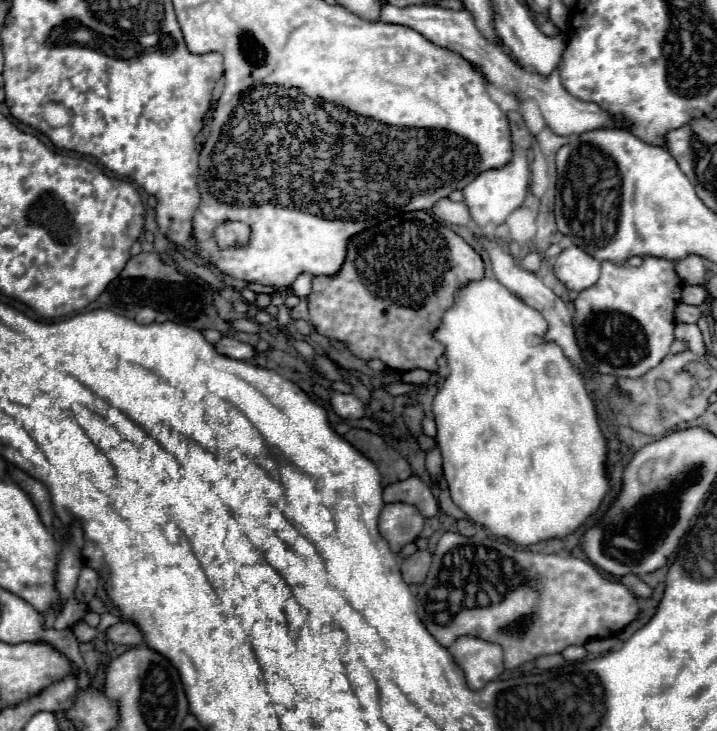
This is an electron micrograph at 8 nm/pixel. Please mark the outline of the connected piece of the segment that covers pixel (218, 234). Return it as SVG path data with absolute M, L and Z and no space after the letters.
M224 222L216 226L214 240L220 248L236 248L244 246L250 240L250 228L242 222Z

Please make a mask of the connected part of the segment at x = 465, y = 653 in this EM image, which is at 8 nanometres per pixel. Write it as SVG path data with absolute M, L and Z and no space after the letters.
M462 636L448 648L448 652L462 668L466 684L472 690L484 688L484 684L496 680L504 672L502 648L498 644Z

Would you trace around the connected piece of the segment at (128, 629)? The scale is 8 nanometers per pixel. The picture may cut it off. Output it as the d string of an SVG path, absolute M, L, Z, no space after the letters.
M120 620L114 626L110 626L108 638L110 638L110 642L124 644L124 646L138 646L144 642L144 634L132 620Z

